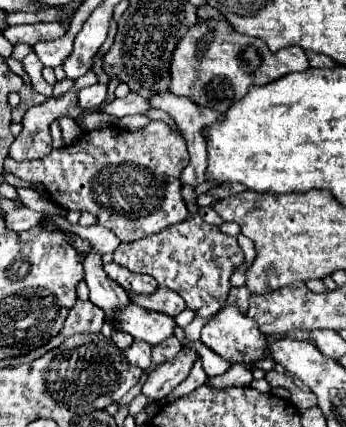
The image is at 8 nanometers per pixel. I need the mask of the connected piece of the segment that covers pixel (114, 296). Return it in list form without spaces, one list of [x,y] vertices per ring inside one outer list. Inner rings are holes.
[[[42,219],[40,225],[46,227],[48,231],[62,231],[68,237],[68,243],[84,255],[84,261],[82,261],[84,281],[90,289],[90,299],[92,299],[94,305],[98,305],[108,317],[112,317],[112,311],[118,311],[120,307],[126,307],[126,303],[130,303],[126,291],[122,287],[118,287],[118,283],[108,279],[108,275],[102,269],[102,255],[94,253],[92,245],[86,239],[78,237],[76,233],[64,231],[64,229],[60,229],[58,225],[54,225],[52,221],[46,221],[46,219]]]

